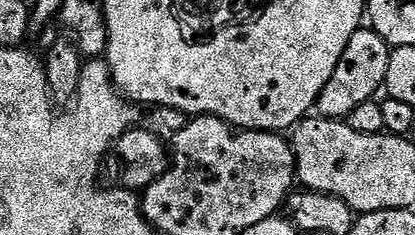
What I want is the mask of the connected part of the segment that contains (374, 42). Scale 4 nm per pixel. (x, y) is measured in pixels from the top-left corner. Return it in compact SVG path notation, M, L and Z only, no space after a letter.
M372 28L357 30L343 51L343 60L339 60L335 72L331 72L331 80L327 80L319 96L316 113L323 118L345 120L351 112L355 112L355 108L359 108L359 104L374 101L378 97L377 90L379 94L385 84L390 49Z

